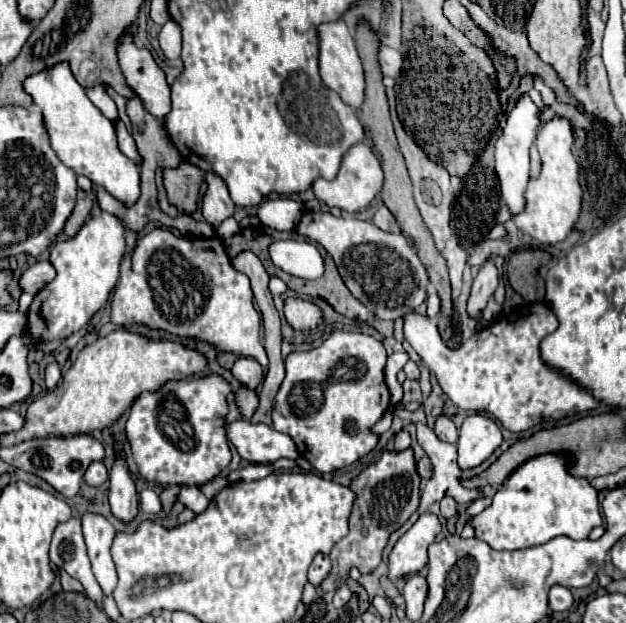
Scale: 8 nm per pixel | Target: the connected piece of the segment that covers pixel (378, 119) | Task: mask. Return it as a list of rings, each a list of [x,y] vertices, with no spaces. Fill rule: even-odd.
[[[359,26],[357,34],[355,34],[355,44],[357,44],[357,52],[361,56],[363,68],[365,68],[365,102],[359,108],[359,120],[361,120],[363,128],[365,128],[367,138],[373,144],[373,150],[375,150],[377,158],[381,160],[381,168],[383,168],[383,174],[385,174],[381,198],[383,198],[385,206],[393,212],[393,216],[397,218],[403,236],[415,246],[421,262],[425,264],[425,268],[429,272],[431,284],[437,288],[437,294],[441,298],[441,312],[439,312],[437,328],[441,332],[441,338],[449,340],[451,338],[451,286],[449,286],[447,264],[445,264],[445,258],[435,248],[433,236],[431,236],[427,224],[423,222],[423,218],[419,214],[419,208],[417,208],[415,200],[413,200],[413,186],[411,186],[411,180],[409,180],[409,174],[407,174],[407,168],[405,168],[405,162],[403,162],[403,154],[399,152],[399,146],[397,146],[397,140],[395,140],[395,134],[393,134],[393,124],[391,124],[391,118],[389,118],[389,106],[387,106],[387,98],[385,98],[385,86],[381,82],[381,68],[379,68],[379,62],[377,62],[379,38],[369,28]]]

